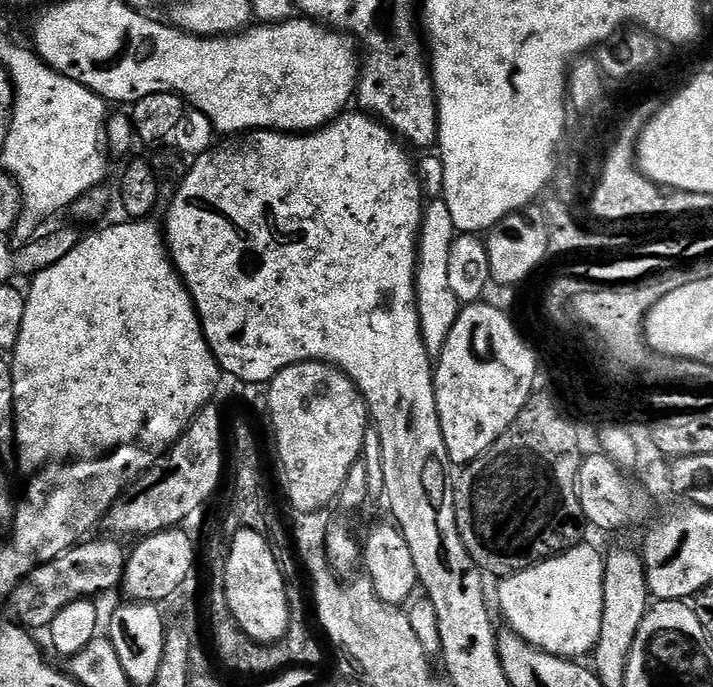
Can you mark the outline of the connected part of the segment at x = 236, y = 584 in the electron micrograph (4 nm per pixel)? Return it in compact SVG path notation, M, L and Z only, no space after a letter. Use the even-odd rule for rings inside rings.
M242 528L230 536L225 594L238 626L252 640L259 644L274 644L286 634L292 620L287 586L265 533Z

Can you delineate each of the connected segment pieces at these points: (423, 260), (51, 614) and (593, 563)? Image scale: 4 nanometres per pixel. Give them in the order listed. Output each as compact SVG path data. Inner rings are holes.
M436 198L424 207L424 218L420 227L420 241L417 244L416 264L416 308L419 310L420 329L423 344L427 348L429 359L439 359L459 316L460 303L448 284L448 254L456 237L453 219L449 207L442 198Z
M108 538L112 540L92 539L85 539L76 547L71 548L69 552L62 553L58 558L54 558L45 564L39 564L29 576L25 576L24 581L8 595L6 601L9 614L16 619L13 621L19 622L29 630L47 629L48 625L54 622L54 618L58 618L58 614L62 614L62 610L66 610L66 606L70 606L70 602L96 598L99 592L108 592L112 587L115 589L121 583L129 555L126 548L120 545L123 543L116 538Z
M581 542L570 550L551 556L538 564L531 564L512 576L503 577L500 584L500 608L508 619L507 627L516 632L528 644L565 658L584 658L598 642L598 630L602 630L602 578L604 556L592 544Z

